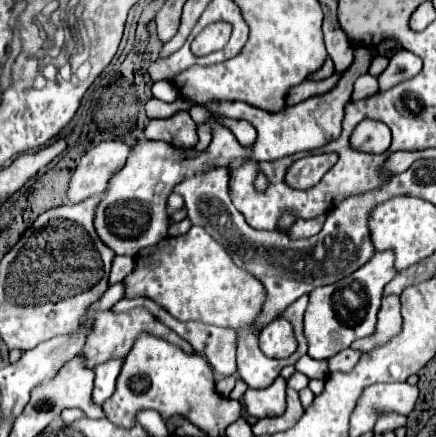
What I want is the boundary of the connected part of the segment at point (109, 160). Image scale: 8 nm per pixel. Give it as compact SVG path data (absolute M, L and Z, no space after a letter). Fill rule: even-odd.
M103 140L83 154L67 188L67 202L75 204L89 196L101 196L111 174L125 166L129 146L121 140Z

